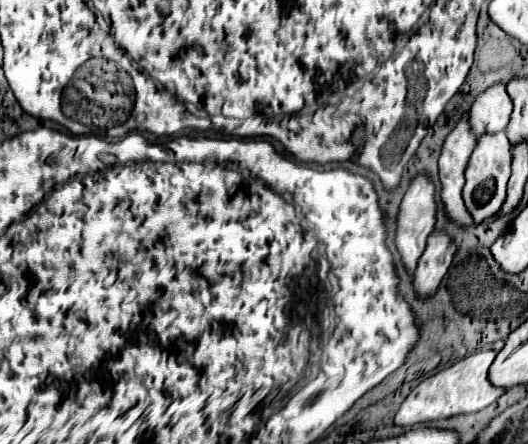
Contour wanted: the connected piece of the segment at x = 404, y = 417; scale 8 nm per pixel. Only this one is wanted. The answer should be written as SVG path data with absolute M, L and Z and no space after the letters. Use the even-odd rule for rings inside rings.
M491 350L479 352L473 356L461 358L453 366L423 380L417 388L411 390L411 394L401 404L399 412L395 414L395 424L409 428L415 424L445 420L445 418L451 418L457 414L471 414L471 412L479 412L483 408L487 408L505 392L487 380L487 372L489 372L489 366L493 360L495 360L495 352L491 352Z

